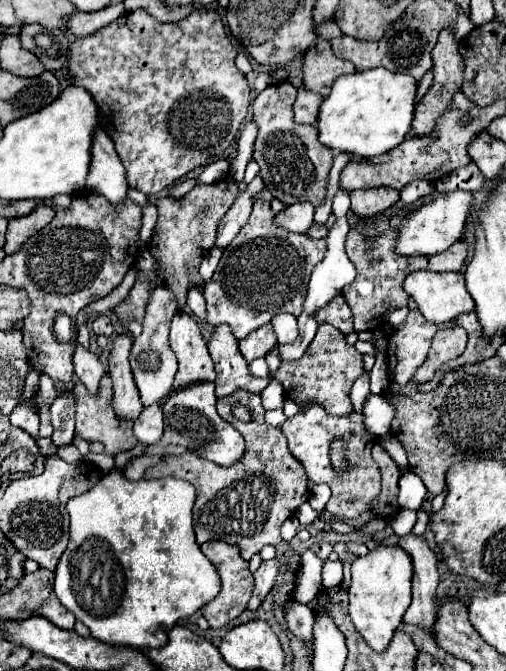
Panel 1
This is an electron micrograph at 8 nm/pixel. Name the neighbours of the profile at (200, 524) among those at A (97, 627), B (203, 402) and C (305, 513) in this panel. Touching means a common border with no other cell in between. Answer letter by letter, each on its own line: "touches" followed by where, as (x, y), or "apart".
A: touches (193, 504)
B: touches (211, 460)
C: touches (299, 506)

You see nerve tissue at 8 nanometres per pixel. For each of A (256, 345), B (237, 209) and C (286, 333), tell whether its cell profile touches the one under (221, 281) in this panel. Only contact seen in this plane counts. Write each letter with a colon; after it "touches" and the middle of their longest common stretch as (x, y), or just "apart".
A: touches (255, 330)
B: touches (241, 226)
C: touches (283, 312)

